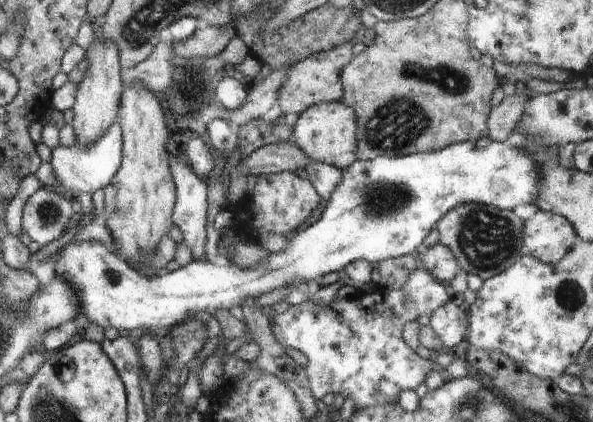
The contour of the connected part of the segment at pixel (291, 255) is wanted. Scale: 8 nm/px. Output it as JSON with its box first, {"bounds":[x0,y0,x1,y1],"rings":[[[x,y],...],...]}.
{"bounds":[50,138,539,332],"rings":[[[480,138],[473,142],[458,142],[455,144],[448,144],[445,148],[439,149],[433,152],[420,152],[413,154],[406,154],[405,156],[378,156],[371,160],[354,160],[344,171],[342,181],[336,186],[336,189],[332,192],[330,196],[329,203],[326,205],[324,211],[322,211],[320,219],[316,223],[307,228],[302,227],[296,233],[289,237],[289,244],[281,253],[272,253],[269,255],[268,261],[259,264],[256,268],[241,268],[237,266],[234,262],[230,260],[220,259],[216,263],[210,263],[207,260],[194,259],[193,262],[182,266],[182,268],[166,273],[154,276],[146,277],[138,273],[136,269],[130,267],[128,263],[124,262],[123,259],[118,255],[118,253],[111,252],[102,242],[95,241],[81,241],[81,242],[70,242],[68,245],[60,249],[56,254],[53,267],[50,269],[51,272],[57,274],[60,278],[63,278],[74,290],[77,295],[77,301],[81,306],[80,311],[85,313],[87,319],[91,323],[96,323],[100,325],[103,329],[106,329],[109,325],[116,327],[118,331],[121,329],[126,329],[125,331],[132,331],[132,329],[144,329],[144,331],[156,332],[159,327],[174,327],[176,324],[183,322],[184,320],[191,318],[192,316],[207,318],[211,314],[215,315],[215,311],[224,308],[225,310],[230,310],[232,306],[241,306],[241,301],[246,298],[258,298],[261,294],[270,292],[279,287],[288,286],[289,283],[293,282],[295,279],[302,279],[304,282],[311,283],[312,280],[317,277],[324,277],[327,273],[331,271],[340,271],[344,269],[349,263],[356,260],[364,259],[368,263],[382,263],[385,259],[400,257],[403,255],[414,254],[421,249],[424,238],[433,230],[438,220],[441,219],[446,212],[451,209],[458,207],[460,204],[482,204],[487,206],[492,206],[501,210],[512,210],[518,204],[523,203],[535,203],[535,197],[537,196],[539,190],[539,166],[535,163],[533,158],[530,158],[522,149],[512,146],[508,141],[492,141],[490,138]]]}

